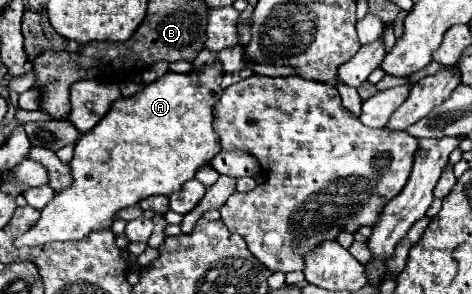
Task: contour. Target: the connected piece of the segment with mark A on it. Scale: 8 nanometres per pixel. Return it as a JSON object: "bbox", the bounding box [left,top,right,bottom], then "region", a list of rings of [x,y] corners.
{"bbox":[16,61,224,247],"region":[[[220,61],[204,65],[202,69],[192,69],[190,73],[168,71],[142,91],[132,97],[122,97],[112,103],[108,115],[76,143],[74,157],[70,161],[74,183],[56,193],[56,197],[42,209],[38,223],[16,239],[16,245],[34,247],[50,241],[78,241],[90,231],[106,227],[112,223],[118,209],[136,205],[148,195],[172,195],[182,189],[182,185],[196,177],[198,169],[206,167],[220,151],[220,137],[214,131],[214,105],[222,97],[222,77],[224,69]]]}

